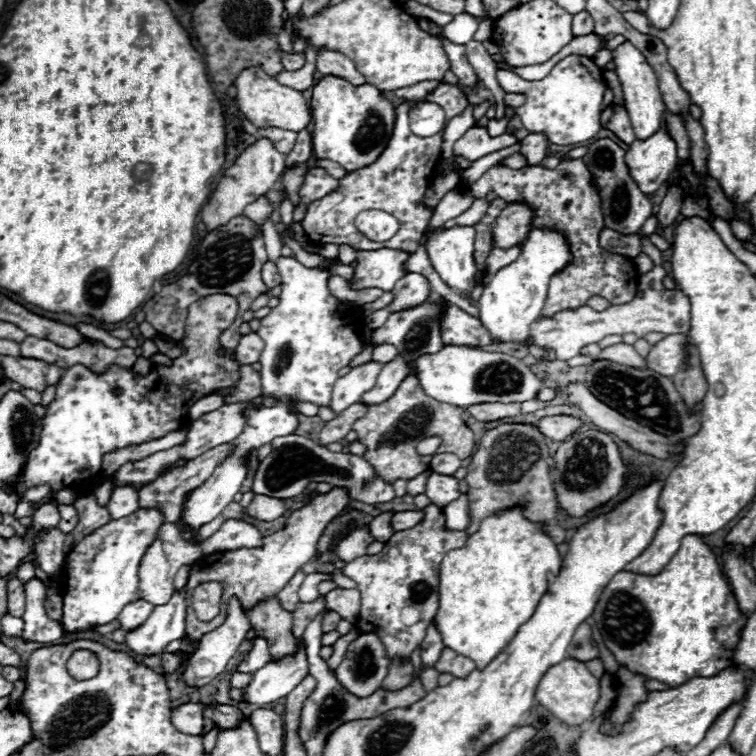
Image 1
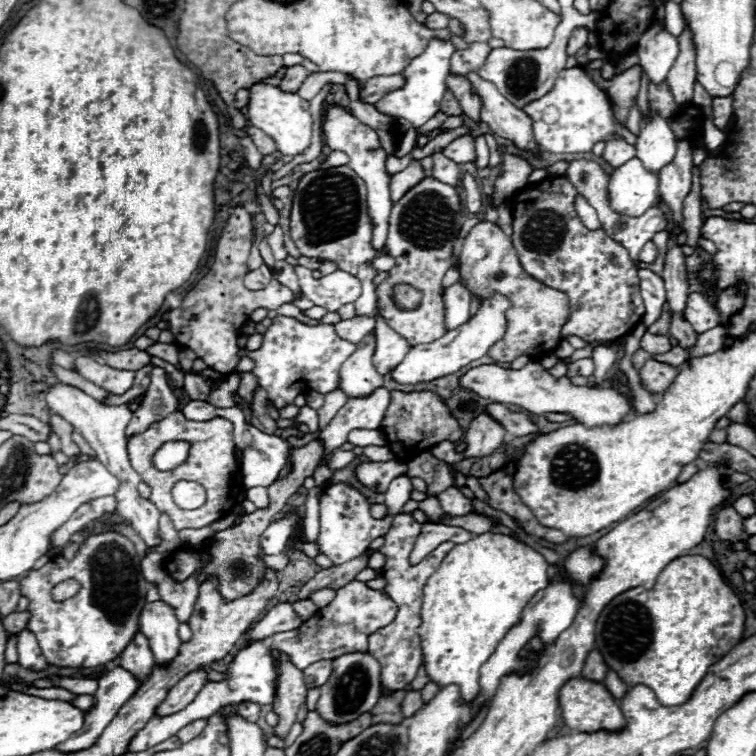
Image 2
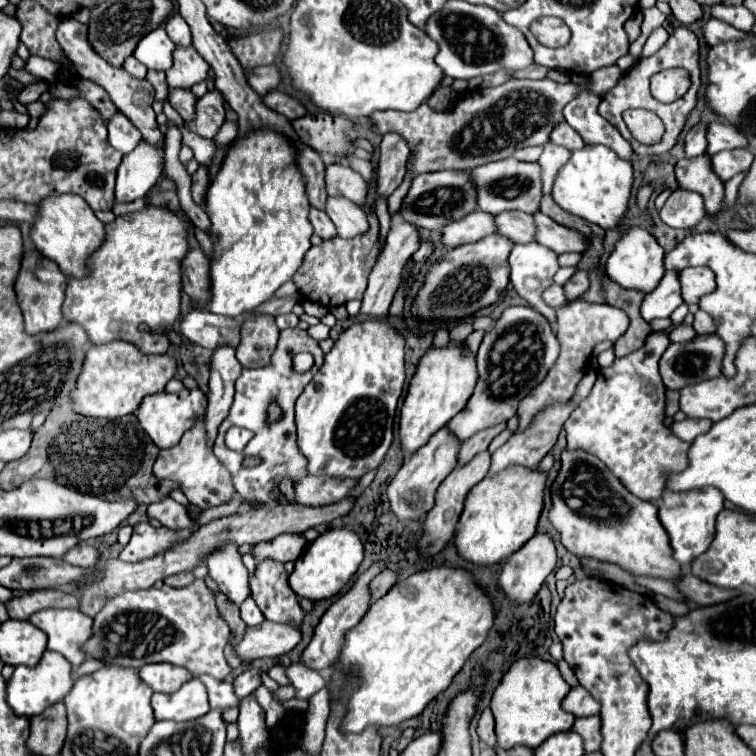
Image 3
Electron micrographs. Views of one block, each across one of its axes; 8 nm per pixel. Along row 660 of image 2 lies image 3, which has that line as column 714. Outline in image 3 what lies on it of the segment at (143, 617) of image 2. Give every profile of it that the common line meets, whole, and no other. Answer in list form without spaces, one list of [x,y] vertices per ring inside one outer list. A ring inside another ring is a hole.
[[[746,148],[724,150],[712,156],[712,168],[720,176],[720,180],[726,182],[736,174],[746,172],[752,166],[752,160],[754,160],[754,154]]]

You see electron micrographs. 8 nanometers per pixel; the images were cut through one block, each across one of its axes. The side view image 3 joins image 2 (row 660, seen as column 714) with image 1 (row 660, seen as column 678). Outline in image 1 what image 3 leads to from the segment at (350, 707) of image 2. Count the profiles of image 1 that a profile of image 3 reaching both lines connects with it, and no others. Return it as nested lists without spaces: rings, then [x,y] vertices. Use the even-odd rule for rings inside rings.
[[[360,634],[346,650],[344,662],[336,668],[338,682],[358,698],[374,694],[388,674],[388,656],[376,634]]]

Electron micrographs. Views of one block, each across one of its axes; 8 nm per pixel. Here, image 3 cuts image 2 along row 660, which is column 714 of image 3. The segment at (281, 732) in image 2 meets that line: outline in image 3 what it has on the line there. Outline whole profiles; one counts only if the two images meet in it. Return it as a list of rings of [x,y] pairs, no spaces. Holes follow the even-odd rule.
[[[706,266],[684,268],[680,272],[680,284],[682,284],[682,298],[686,304],[698,302],[700,296],[704,296],[716,288],[714,272]]]

